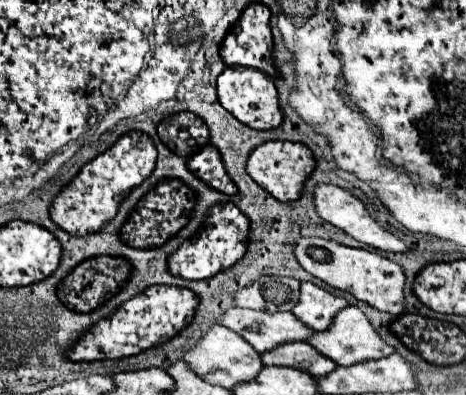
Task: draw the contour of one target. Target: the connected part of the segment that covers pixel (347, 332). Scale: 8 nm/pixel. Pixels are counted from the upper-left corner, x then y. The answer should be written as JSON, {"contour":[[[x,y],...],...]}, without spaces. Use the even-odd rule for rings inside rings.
{"contour":[[[350,305],[342,311],[338,311],[338,315],[334,315],[334,321],[330,323],[330,329],[312,333],[306,339],[306,343],[310,343],[324,357],[336,361],[336,365],[354,365],[354,363],[360,363],[360,361],[366,361],[366,359],[388,357],[388,355],[394,353],[394,349],[378,337],[378,333],[374,331],[374,327],[366,319],[366,315],[358,307],[350,307]]]}

